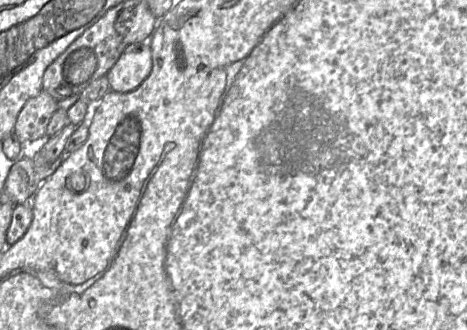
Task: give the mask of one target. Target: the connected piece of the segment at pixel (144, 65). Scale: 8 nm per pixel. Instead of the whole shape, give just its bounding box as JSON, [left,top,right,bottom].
[106,40,152,92]

